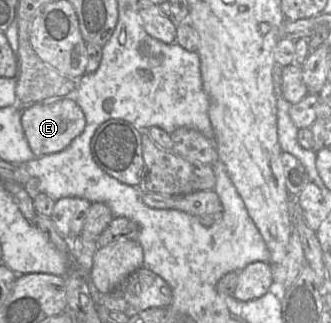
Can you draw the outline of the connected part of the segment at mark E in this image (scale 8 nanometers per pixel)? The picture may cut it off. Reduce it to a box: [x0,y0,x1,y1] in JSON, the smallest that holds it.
[21,98,86,157]

